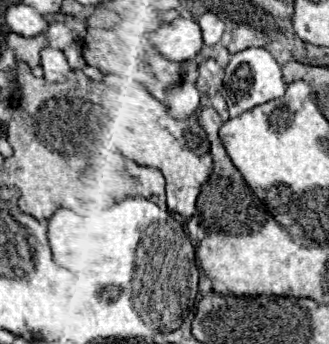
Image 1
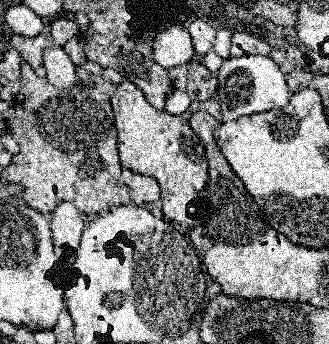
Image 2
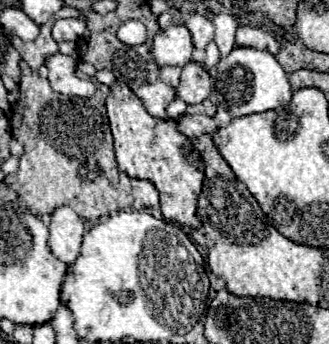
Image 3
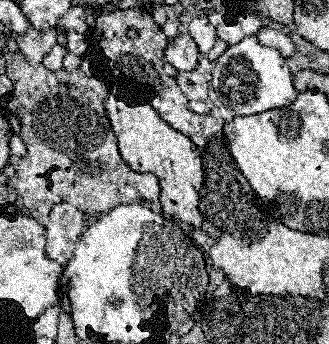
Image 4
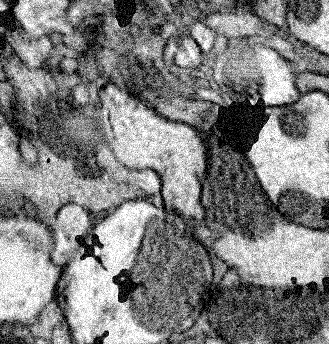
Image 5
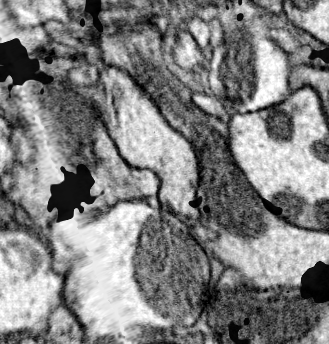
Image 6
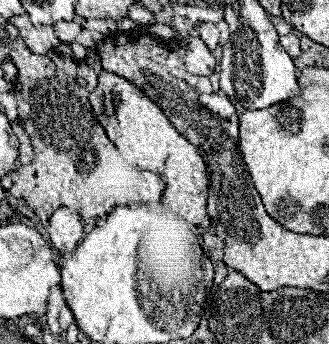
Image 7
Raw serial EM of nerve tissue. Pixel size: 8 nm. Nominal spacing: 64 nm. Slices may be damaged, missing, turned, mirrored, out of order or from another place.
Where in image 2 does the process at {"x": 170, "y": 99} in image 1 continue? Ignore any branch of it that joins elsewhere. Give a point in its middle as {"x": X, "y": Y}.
{"x": 179, "y": 102}

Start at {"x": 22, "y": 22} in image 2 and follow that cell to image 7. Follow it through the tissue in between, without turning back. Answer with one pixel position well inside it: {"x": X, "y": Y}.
{"x": 2, "y": 0}

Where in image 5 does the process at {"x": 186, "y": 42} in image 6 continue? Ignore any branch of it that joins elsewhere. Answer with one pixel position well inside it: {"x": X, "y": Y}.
{"x": 189, "y": 57}

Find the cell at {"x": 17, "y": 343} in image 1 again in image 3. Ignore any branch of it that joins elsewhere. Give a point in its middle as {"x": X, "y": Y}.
{"x": 24, "y": 333}

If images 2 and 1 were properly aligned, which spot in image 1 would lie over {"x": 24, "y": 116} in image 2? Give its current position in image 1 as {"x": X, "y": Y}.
{"x": 19, "y": 117}

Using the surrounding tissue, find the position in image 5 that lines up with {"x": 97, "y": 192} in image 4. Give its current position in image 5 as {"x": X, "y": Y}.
{"x": 101, "y": 192}

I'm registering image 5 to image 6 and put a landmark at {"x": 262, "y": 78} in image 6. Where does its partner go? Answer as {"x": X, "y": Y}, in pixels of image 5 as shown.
{"x": 270, "y": 80}

